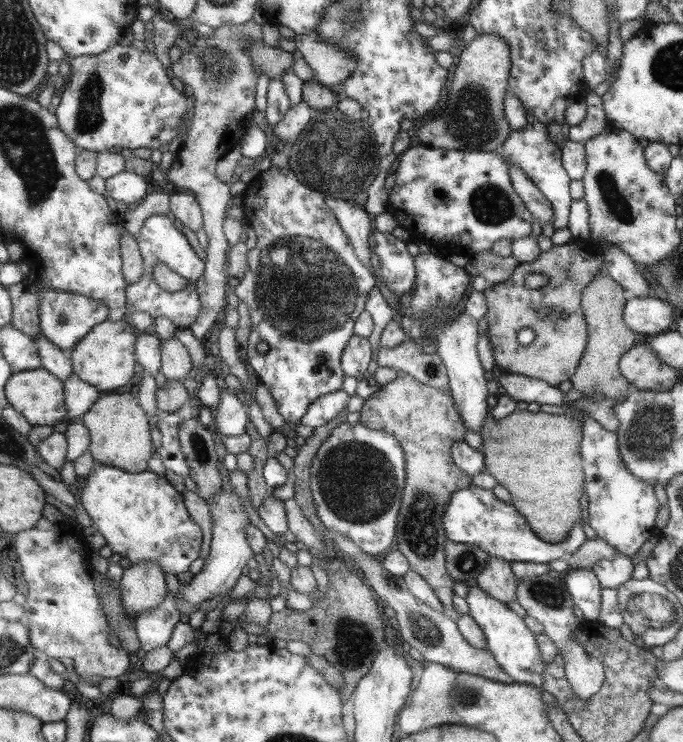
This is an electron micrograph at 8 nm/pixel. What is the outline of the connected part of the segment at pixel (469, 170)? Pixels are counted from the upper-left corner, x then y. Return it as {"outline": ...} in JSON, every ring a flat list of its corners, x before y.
{"outline":[[432,146,408,147,400,158,396,183,389,190,388,212,400,221,400,226,421,236,432,247,448,254,472,258,476,253,488,251,500,239,511,241,532,234,533,213,518,196,509,174,509,165,502,154,492,152,466,152,462,149,434,148]]}

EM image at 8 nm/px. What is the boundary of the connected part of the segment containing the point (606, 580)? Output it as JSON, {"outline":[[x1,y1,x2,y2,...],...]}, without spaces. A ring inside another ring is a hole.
{"outline":[[616,552,614,559,602,559,592,566,602,588,618,588,632,579,634,564,629,556]]}

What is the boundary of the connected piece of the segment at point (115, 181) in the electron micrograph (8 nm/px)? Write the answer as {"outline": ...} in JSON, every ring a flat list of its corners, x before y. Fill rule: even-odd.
{"outline":[[122,171,106,179,106,194,128,206,146,196,146,182,138,173]]}

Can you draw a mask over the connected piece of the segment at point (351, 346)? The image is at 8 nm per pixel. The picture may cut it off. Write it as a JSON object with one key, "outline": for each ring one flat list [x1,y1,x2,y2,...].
{"outline":[[354,334,341,356,341,366,344,368,346,376,354,376,358,380,364,378,362,374,366,372,368,364,372,362,372,349,373,344,370,343,368,337]]}

